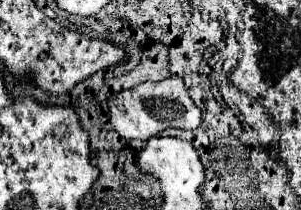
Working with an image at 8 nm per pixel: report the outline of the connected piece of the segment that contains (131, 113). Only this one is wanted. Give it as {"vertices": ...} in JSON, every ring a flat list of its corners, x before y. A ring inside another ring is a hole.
{"vertices":[[170,77,158,83,142,83,134,89,122,91,116,97,110,99,110,113,112,113,112,125,124,139,150,139,156,137,166,127,178,127,178,129,196,129,202,123,202,111,194,105,194,101,188,95,188,89,184,87,184,81,178,77]]}

